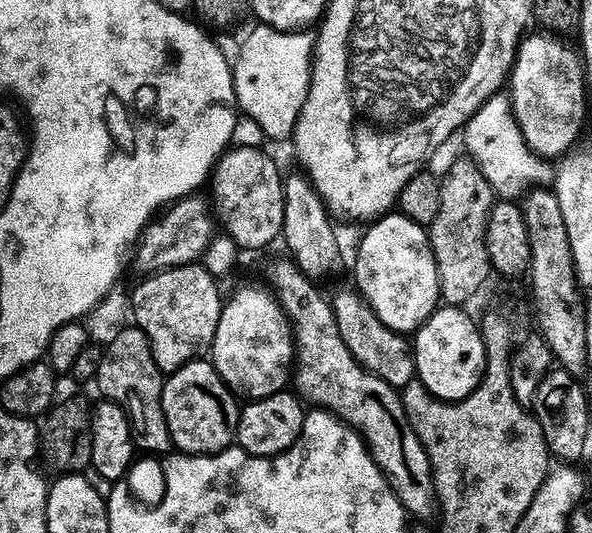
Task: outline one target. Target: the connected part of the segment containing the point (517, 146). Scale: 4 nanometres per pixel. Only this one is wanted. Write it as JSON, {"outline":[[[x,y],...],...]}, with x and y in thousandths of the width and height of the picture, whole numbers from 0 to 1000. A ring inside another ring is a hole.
{"outline":[[[856,173],[836,174],[791,225],[780,244],[784,272],[791,278],[809,330],[824,338],[829,360],[845,373],[878,373],[907,351],[926,351],[936,340],[936,310],[924,295],[904,287],[889,268],[865,206],[865,186]]]}

